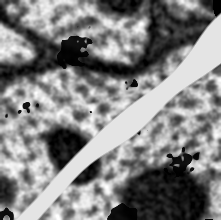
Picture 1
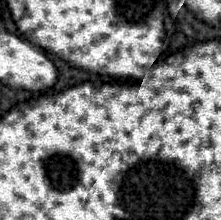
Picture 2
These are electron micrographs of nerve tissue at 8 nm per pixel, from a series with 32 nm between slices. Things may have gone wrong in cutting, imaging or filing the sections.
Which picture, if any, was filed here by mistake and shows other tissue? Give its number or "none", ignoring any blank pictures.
none

